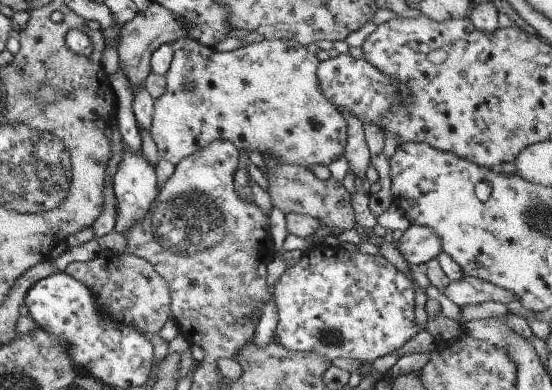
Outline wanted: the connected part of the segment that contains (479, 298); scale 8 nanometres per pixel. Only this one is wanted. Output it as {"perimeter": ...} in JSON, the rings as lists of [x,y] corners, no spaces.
{"perimeter":[[[463,276],[456,282],[449,282],[442,294],[458,307],[483,302],[495,302],[506,306],[516,301],[516,296],[510,290],[498,288],[473,276]]]}

